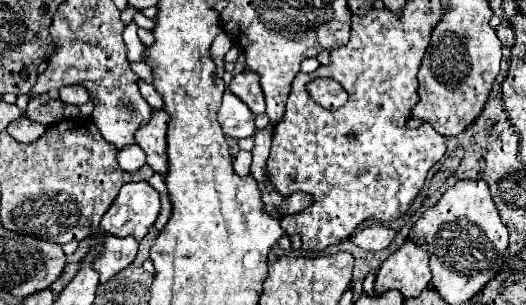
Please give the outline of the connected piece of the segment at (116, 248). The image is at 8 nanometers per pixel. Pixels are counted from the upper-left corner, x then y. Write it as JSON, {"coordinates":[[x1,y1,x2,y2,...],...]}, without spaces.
{"coordinates":[[105,235,105,251,103,255,93,263,93,269,99,271,101,283,105,283,109,277,125,269,129,263,133,263,137,255,139,243,133,237,111,237]]}

